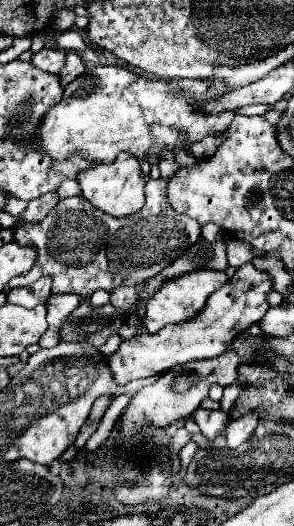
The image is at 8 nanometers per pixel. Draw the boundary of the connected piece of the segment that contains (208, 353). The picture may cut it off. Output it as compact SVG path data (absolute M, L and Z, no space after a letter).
M251 262L241 266L235 272L235 276L227 280L223 288L211 294L207 306L203 306L203 310L195 318L165 326L157 334L143 332L139 336L133 336L131 340L123 340L119 350L107 360L115 382L127 384L131 380L151 378L179 364L187 364L191 360L215 358L223 354L233 344L233 338L241 332L241 326L251 326L263 318L263 314L269 310L267 296L271 290L273 290L273 278L267 272L255 270Z

